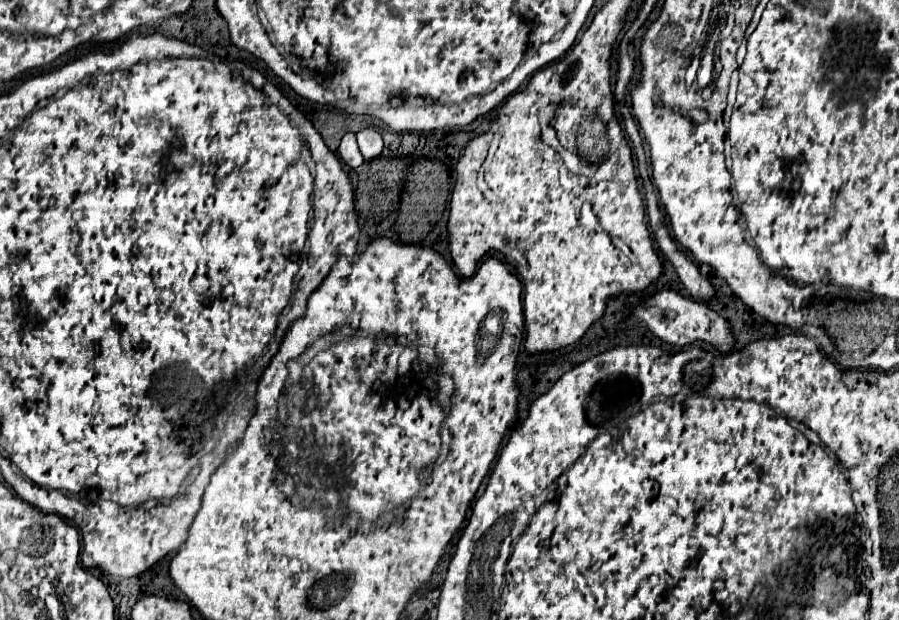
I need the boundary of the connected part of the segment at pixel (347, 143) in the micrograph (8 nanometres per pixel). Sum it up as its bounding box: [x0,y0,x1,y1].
[338,132,364,168]

